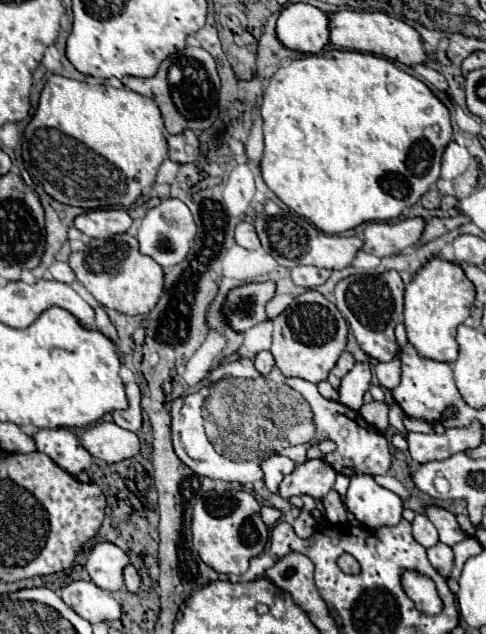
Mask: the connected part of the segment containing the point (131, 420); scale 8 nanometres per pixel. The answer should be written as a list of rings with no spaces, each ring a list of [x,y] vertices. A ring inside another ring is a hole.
[[[126,384],[126,398],[128,408],[126,410],[114,410],[112,418],[120,428],[136,432],[142,426],[142,408],[140,408],[140,388],[138,384]]]

